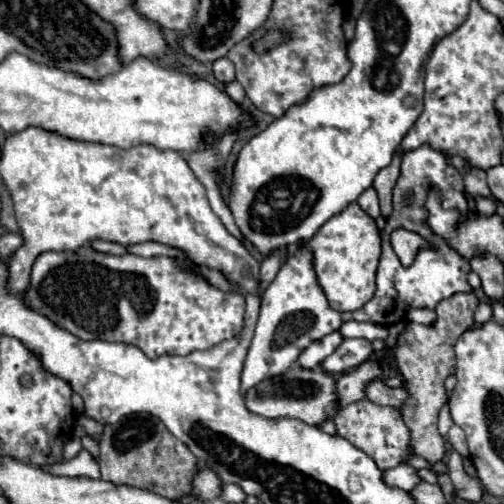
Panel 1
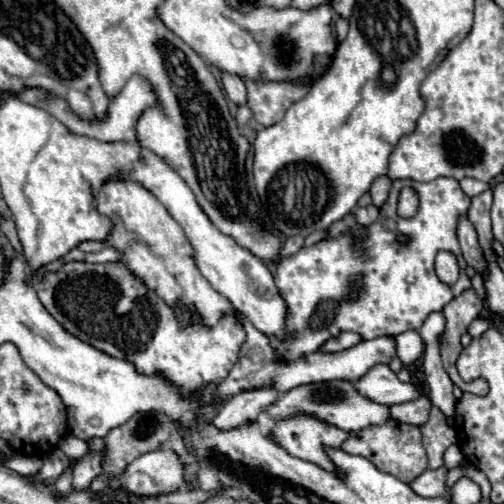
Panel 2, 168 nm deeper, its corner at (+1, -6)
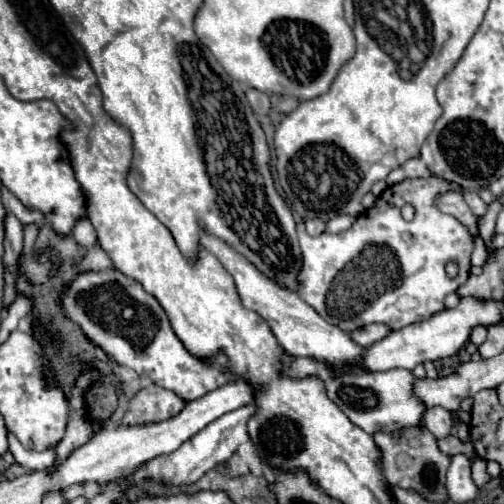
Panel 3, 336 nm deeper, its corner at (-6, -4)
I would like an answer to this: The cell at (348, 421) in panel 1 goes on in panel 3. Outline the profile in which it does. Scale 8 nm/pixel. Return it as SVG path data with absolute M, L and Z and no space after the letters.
M413 426L407 430L399 430L399 432L375 432L373 440L381 452L379 468L387 482L391 482L393 486L401 486L401 488L413 488L423 498L433 500L433 502L447 500L445 472L449 466L449 456L445 456L437 448L435 436L425 426L417 426L417 428Z

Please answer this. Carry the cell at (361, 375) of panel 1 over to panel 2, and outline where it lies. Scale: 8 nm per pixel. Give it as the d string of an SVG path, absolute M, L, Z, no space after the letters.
M378 364L354 384L362 396L390 406L412 402L422 396L420 386L416 382L400 382L398 376L386 364Z

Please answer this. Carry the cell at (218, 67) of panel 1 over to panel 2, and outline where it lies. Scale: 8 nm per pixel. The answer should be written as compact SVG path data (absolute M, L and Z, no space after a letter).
M222 74L222 86L224 86L226 96L228 96L232 102L236 102L238 106L244 106L244 104L246 104L246 86L244 86L242 78Z

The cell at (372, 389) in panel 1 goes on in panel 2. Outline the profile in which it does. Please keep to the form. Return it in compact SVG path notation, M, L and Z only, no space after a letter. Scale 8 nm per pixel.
M420 396L420 400L412 400L408 404L394 404L390 406L390 414L398 422L406 422L412 426L424 426L430 416L432 402L428 396Z

